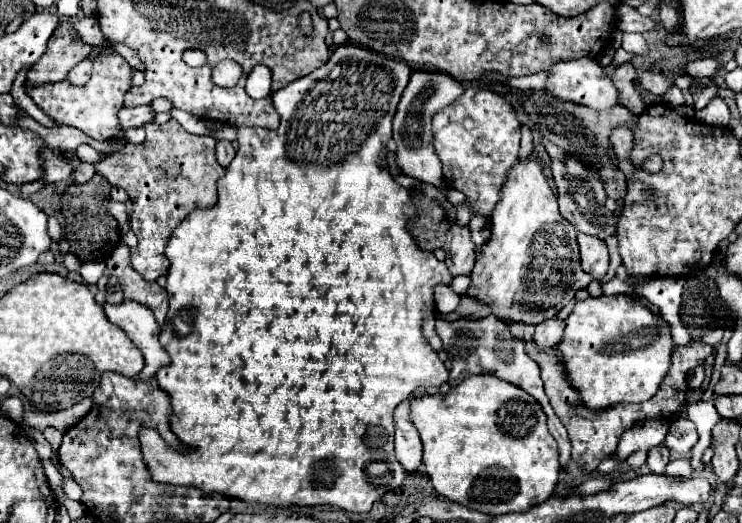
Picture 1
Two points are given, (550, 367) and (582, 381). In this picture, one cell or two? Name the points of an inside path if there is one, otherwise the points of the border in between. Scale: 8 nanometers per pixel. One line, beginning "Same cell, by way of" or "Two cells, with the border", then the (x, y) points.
Two cells, with the border (554, 347), (562, 366), (564, 366), (569, 383), (580, 393), (581, 405), (584, 405), (589, 411), (599, 412), (609, 409), (613, 405), (632, 404)

